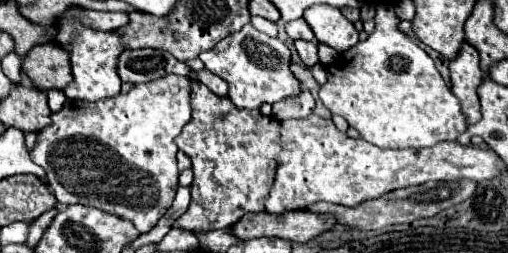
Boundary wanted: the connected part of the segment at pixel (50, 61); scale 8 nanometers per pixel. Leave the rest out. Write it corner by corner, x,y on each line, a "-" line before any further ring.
42,44
32,48
22,62
22,70
32,78
34,86
40,90
66,88
72,82
70,74
70,56
64,48
56,44

